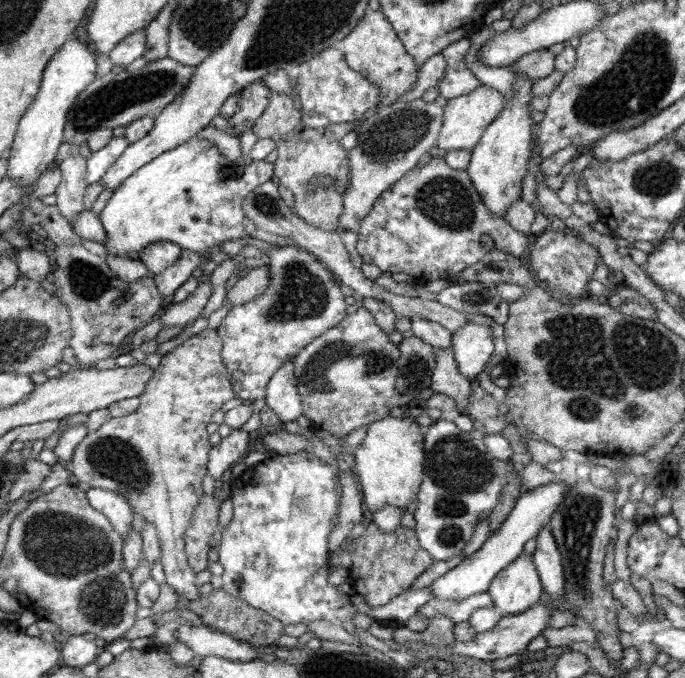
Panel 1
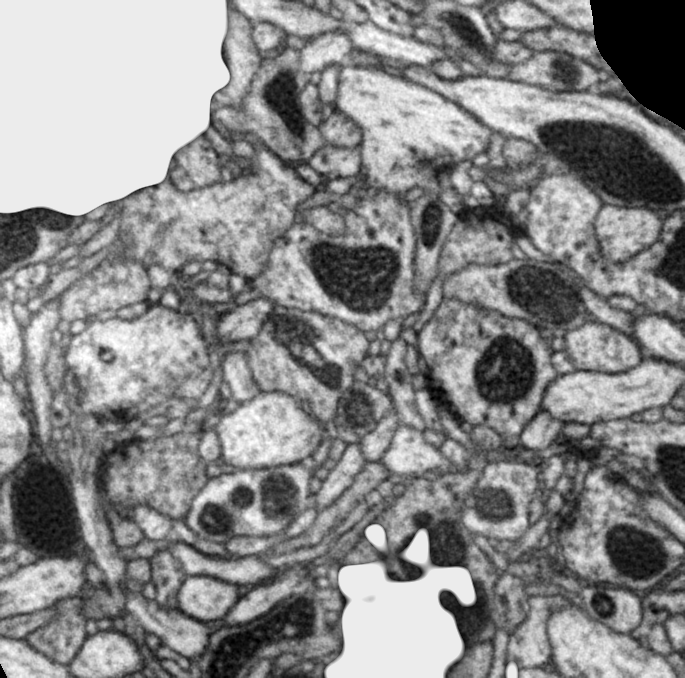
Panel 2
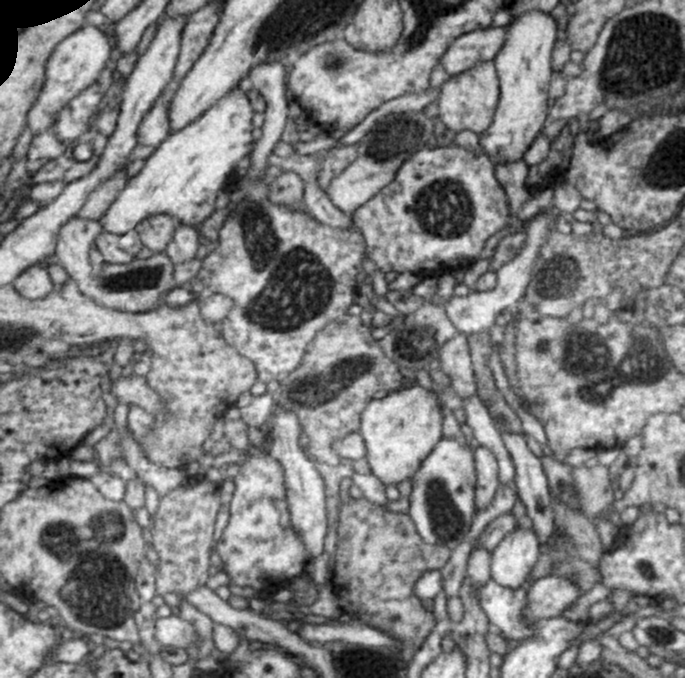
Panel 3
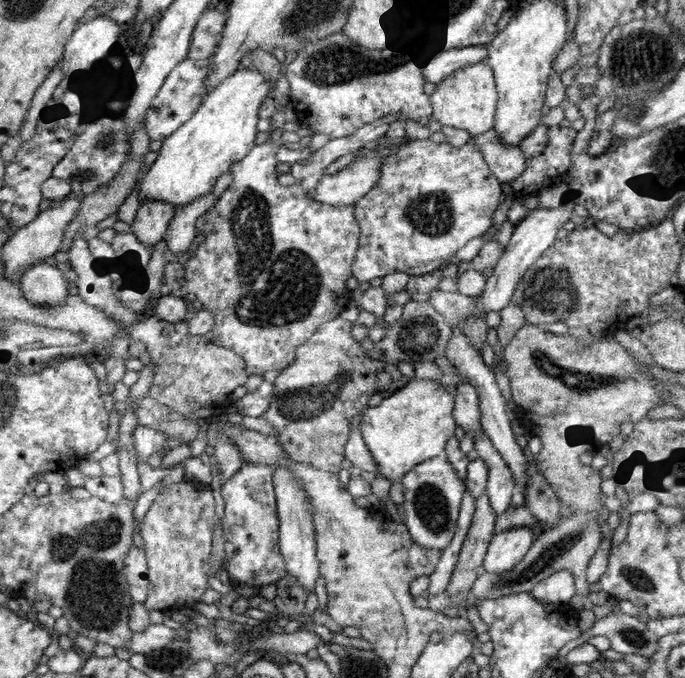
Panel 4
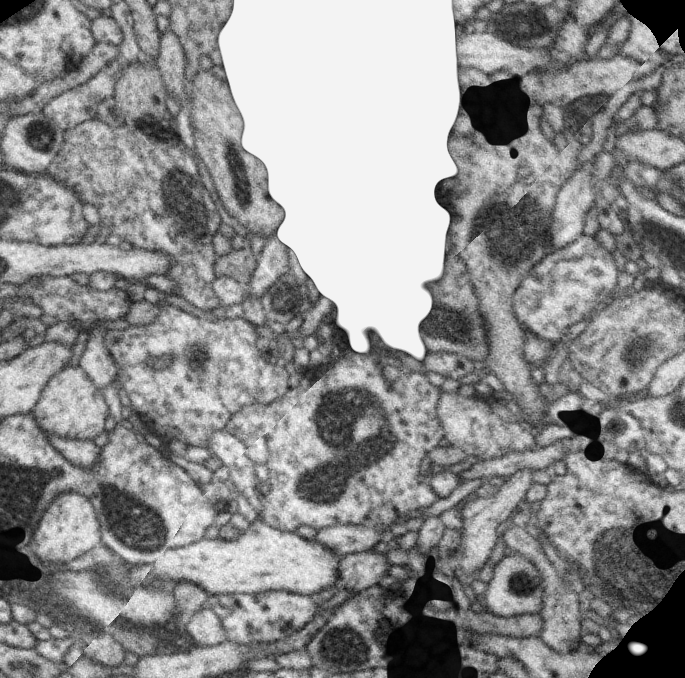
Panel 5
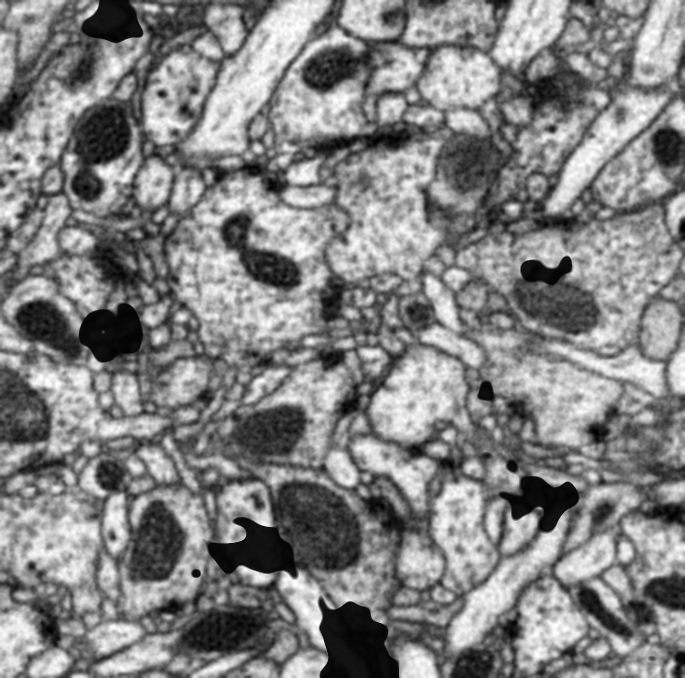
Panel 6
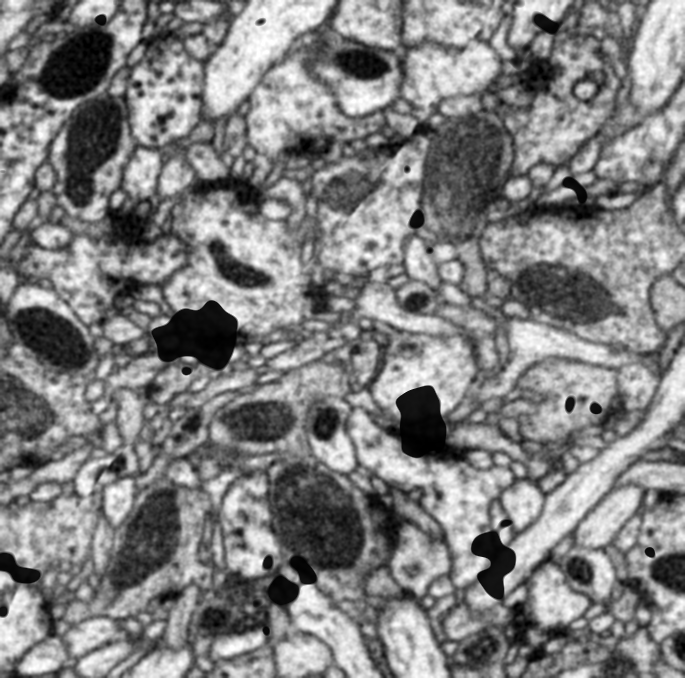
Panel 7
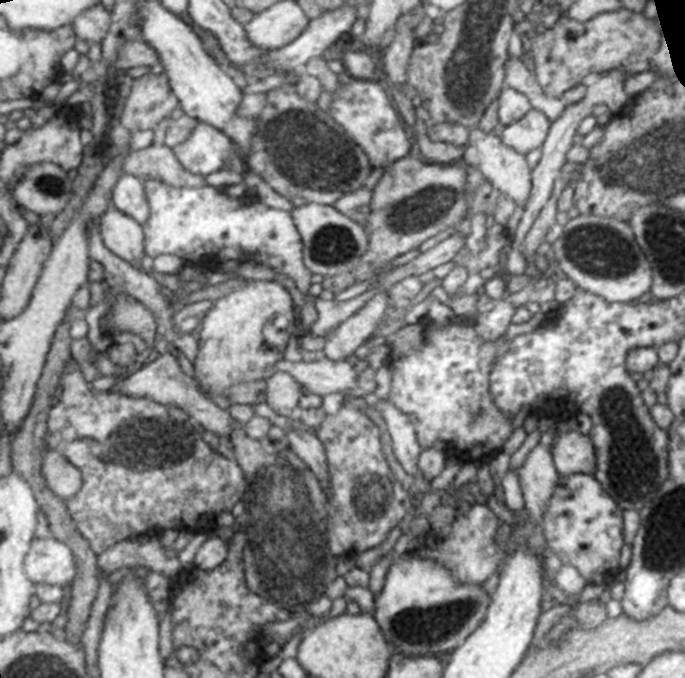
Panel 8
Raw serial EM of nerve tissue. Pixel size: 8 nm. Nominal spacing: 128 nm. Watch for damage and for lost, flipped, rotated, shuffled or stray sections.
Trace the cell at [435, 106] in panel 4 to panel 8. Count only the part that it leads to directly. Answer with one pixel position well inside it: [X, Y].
[348, 651]

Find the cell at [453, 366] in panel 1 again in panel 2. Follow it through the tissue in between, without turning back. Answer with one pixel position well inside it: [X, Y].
[339, 479]

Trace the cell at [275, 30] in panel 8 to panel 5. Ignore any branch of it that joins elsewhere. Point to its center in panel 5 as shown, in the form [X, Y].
[657, 147]

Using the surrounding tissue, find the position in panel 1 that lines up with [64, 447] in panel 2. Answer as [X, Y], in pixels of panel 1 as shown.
[315, 636]

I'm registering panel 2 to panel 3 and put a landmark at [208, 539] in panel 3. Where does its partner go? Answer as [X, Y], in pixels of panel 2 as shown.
[97, 306]

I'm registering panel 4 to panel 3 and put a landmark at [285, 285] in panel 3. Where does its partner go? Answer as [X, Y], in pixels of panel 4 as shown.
[280, 286]

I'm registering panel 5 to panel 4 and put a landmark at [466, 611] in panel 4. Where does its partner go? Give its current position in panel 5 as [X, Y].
[465, 62]

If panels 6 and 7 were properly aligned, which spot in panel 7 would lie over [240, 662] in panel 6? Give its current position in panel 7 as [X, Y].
[235, 653]

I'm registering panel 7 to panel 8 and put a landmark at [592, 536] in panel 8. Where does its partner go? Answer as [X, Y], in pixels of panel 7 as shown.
[157, 78]

